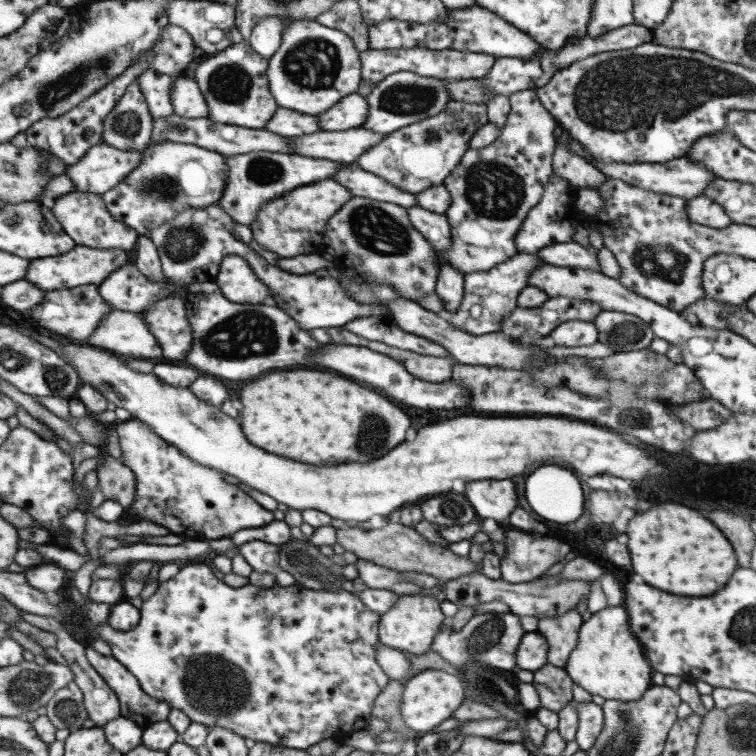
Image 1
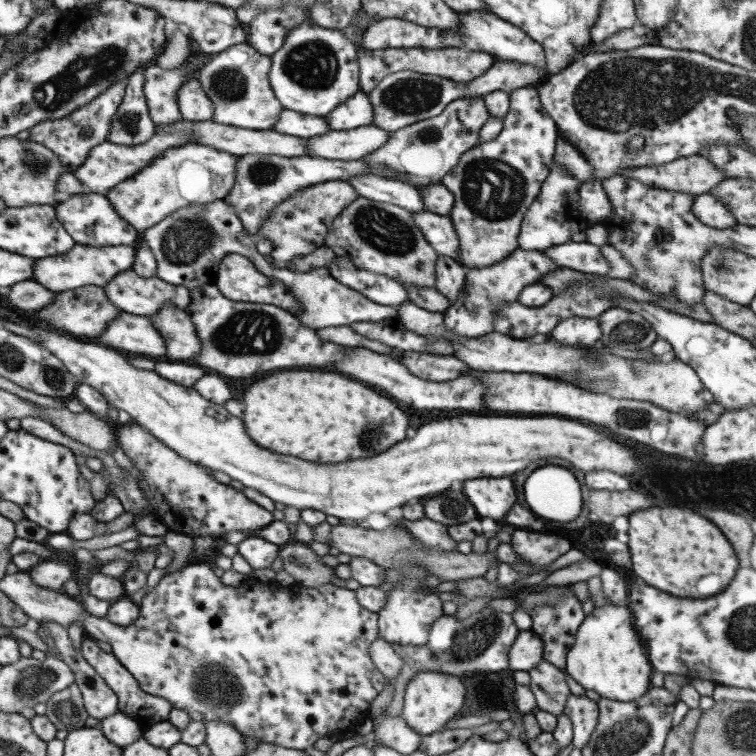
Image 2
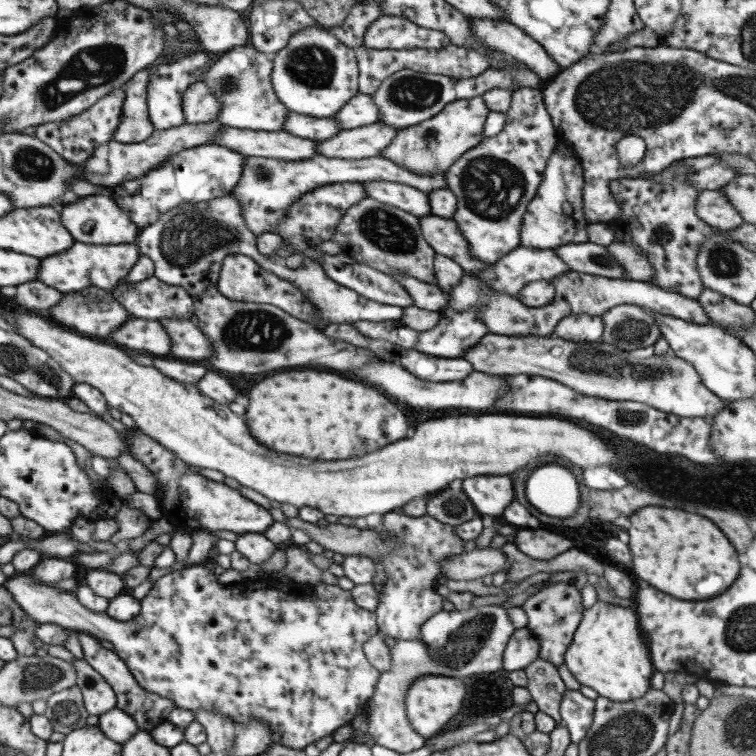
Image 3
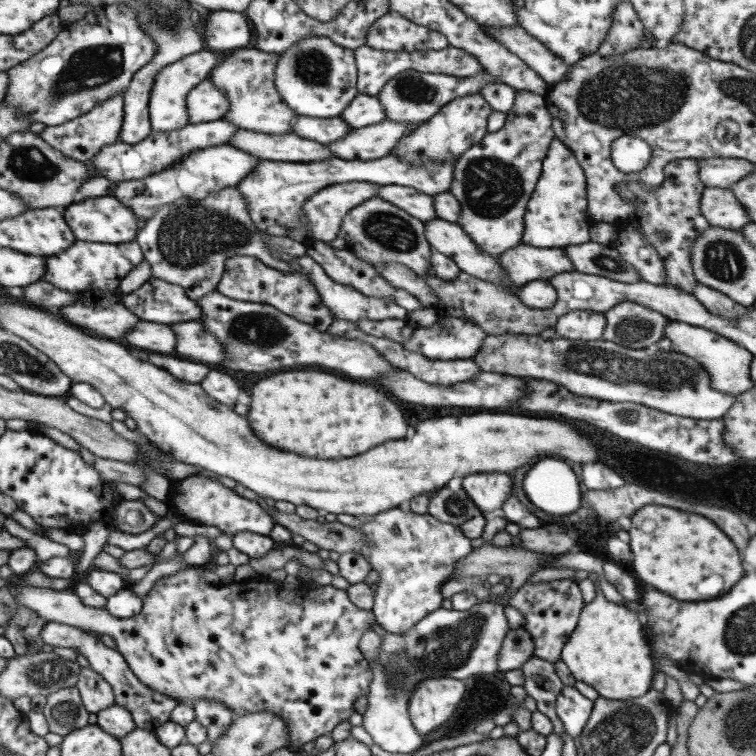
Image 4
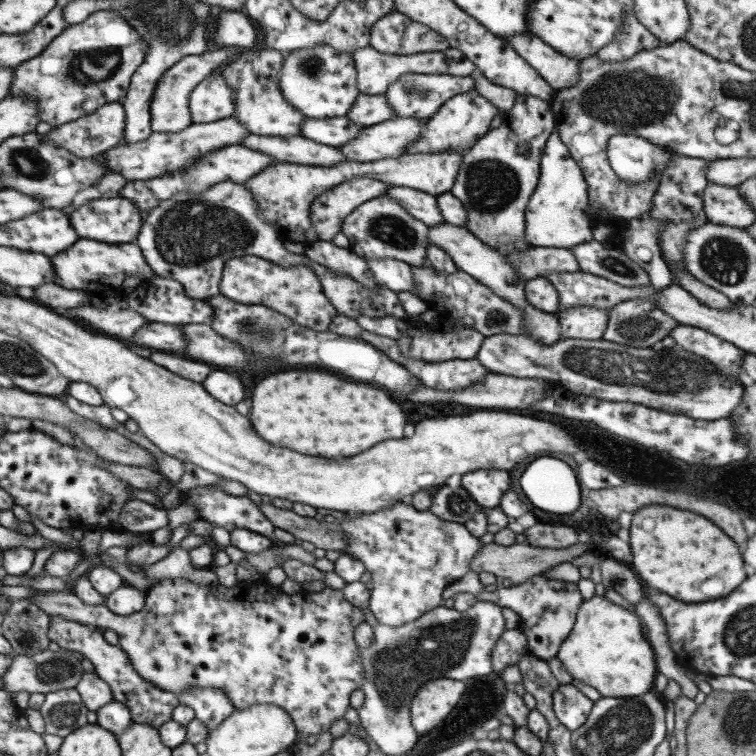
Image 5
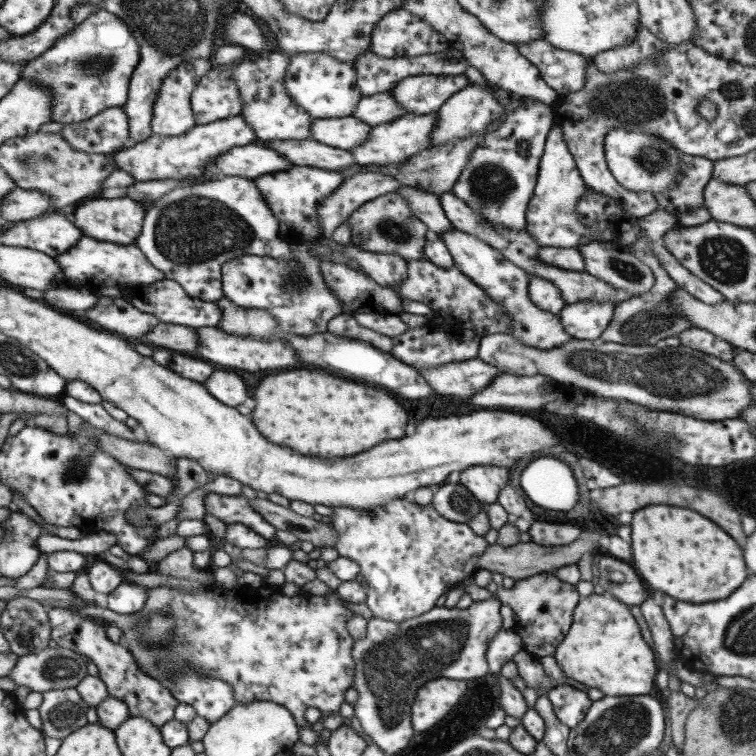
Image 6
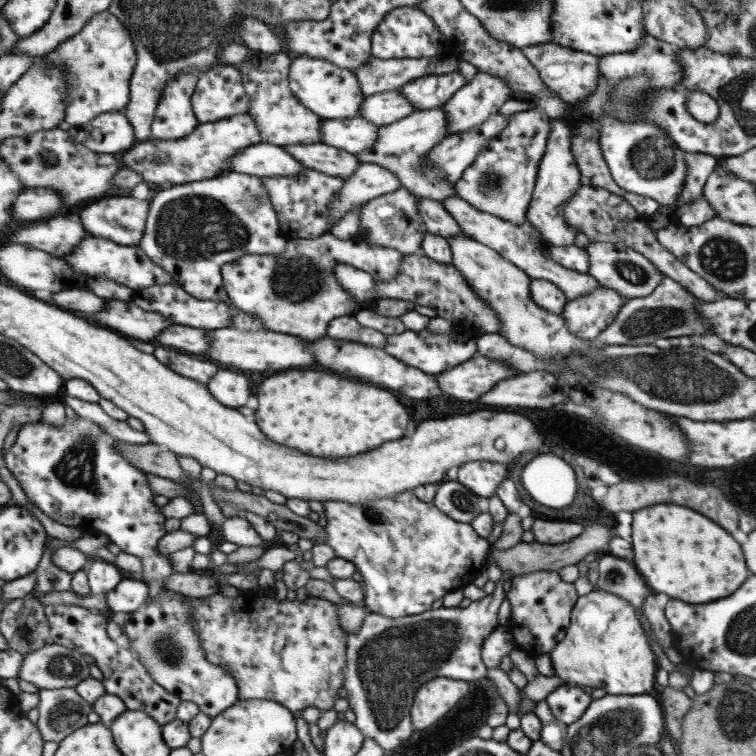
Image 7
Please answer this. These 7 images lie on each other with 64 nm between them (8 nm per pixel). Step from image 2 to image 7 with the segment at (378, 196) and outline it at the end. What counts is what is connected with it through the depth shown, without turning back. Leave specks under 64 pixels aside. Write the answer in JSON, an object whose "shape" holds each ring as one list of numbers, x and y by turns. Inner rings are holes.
{"shape":[[420,197,418,211,420,217,424,219,428,233,444,238,464,234,462,227,458,225,458,221,446,211,442,203]]}

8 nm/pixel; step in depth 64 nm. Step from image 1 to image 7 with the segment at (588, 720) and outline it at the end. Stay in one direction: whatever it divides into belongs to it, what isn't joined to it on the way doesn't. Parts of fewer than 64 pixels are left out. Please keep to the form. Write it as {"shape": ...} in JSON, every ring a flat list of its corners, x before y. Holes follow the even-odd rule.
{"shape":[[563,684,550,692,545,700,552,714,560,722,569,725,582,717,592,698,578,686]]}

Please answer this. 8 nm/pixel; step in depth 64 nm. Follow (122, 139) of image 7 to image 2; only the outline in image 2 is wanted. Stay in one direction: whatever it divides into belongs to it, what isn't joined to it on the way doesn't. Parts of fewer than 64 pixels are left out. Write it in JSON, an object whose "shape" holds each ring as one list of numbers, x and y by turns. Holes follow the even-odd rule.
{"shape":[[128,74,126,78,114,81,114,84,104,90,102,94,98,94,86,106,70,112,68,116,56,120,46,120,38,123,36,126,32,126,29,129,29,140,38,142,52,150,52,153,58,156,64,165,71,168,81,166,86,161,92,148,107,142,110,135,110,126,112,126,112,116,114,116,118,106,120,106,122,98,124,98,130,76,132,74]]}

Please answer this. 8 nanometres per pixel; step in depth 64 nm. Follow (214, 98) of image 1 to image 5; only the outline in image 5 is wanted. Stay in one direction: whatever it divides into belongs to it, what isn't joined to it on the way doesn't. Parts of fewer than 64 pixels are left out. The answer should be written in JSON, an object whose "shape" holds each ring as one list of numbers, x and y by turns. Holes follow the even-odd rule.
{"shape":[[257,47,245,49,227,64,222,66,220,73,232,89,232,98,236,110,232,117,238,119,251,134,270,137,290,137,302,135,300,126,304,122,304,114,286,101,278,78,285,54,268,48]]}

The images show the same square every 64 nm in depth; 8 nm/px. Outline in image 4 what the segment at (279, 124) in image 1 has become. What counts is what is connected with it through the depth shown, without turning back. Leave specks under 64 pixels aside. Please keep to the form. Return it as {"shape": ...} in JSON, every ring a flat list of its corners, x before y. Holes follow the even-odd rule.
{"shape":[[299,115,292,126,294,134,307,140,316,140,320,144,333,144,345,138,351,132,350,125,342,117,312,118]]}

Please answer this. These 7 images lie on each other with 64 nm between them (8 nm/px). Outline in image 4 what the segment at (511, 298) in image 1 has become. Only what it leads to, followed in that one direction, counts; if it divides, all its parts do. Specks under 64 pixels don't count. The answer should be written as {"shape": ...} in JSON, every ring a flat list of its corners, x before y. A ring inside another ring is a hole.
{"shape":[[520,244,502,253,498,261,505,269,506,281,510,281,514,288,521,288,533,280,550,280,564,272,575,272,570,257,559,248,539,249],[441,314,432,326,414,328,414,334,402,345,430,360,472,359,486,335,466,318]]}

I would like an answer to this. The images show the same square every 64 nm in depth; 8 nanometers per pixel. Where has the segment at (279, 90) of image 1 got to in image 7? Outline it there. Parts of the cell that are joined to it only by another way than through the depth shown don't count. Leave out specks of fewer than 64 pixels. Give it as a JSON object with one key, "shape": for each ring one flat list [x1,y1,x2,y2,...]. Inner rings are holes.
{"shape":[[298,55,296,60,291,60,288,86,302,105,312,109,323,119,344,120,360,117,362,102,367,97,362,92,355,72,340,68,328,60,306,55]]}

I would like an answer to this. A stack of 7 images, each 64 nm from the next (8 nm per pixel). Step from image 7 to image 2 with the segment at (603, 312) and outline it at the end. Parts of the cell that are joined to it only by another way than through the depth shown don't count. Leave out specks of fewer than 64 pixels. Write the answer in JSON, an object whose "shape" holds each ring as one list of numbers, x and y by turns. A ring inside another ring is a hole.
{"shape":[[570,317,560,321,550,337,567,345,590,347,599,343,602,336,600,321,597,318]]}

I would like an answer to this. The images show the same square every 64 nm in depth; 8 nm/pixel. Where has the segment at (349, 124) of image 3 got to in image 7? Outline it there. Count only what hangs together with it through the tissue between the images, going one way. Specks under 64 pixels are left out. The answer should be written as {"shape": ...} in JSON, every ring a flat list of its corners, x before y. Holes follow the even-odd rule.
{"shape":[[400,90,384,91,364,98,360,116,380,127,398,122,414,111,414,105]]}

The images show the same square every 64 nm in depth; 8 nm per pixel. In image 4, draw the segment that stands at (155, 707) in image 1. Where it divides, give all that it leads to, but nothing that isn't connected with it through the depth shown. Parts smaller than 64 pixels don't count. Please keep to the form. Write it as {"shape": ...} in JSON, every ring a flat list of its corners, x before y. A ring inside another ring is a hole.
{"shape":[[47,622,47,626,41,633,43,642,46,645,53,647,71,648,86,657,90,667,96,672,105,682,110,684,115,696,115,704,120,705,126,710,130,711,136,727,145,727,146,729,155,730,162,726,165,722,170,721,170,714,173,708,180,704,179,700,158,693,145,686,130,670,126,659,120,655,120,652,114,648,108,648,103,644,98,635,86,632,75,628,74,626,67,626,66,624,58,624]]}

